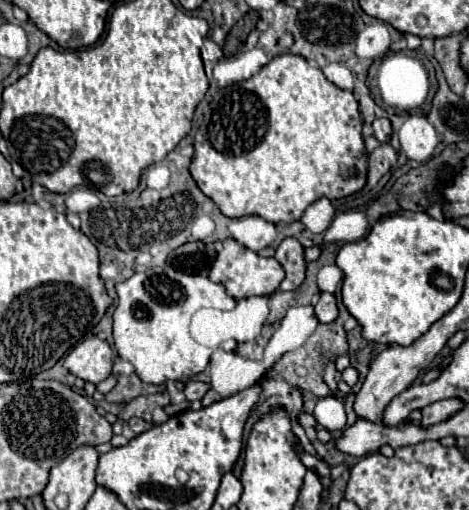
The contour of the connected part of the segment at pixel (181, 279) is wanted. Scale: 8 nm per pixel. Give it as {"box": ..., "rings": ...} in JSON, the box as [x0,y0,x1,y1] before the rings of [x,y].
{"box":[113,265,235,385],"rings":[[[171,265],[151,267],[135,273],[131,279],[115,285],[119,305],[113,313],[113,339],[119,357],[127,359],[143,383],[161,385],[165,381],[189,379],[209,365],[211,347],[199,345],[191,333],[189,323],[201,307],[215,307],[229,311],[235,299],[225,289],[203,275],[187,275],[175,271]]]}

